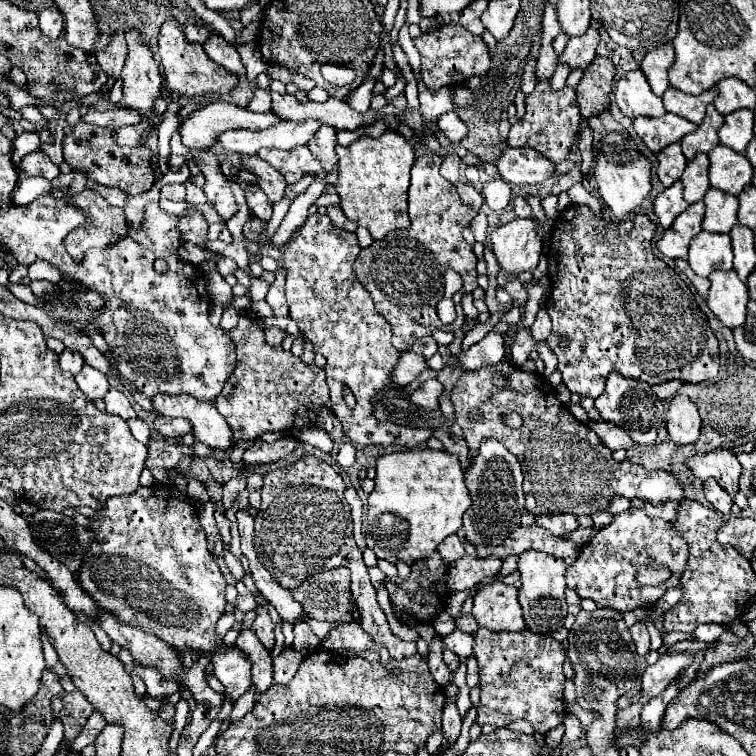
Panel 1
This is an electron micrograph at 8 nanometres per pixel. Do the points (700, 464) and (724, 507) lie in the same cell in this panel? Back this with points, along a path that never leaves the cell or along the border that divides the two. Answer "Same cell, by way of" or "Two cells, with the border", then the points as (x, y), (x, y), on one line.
Two cells, with the border (703, 482), (707, 479), (715, 478), (719, 485), (733, 497)

